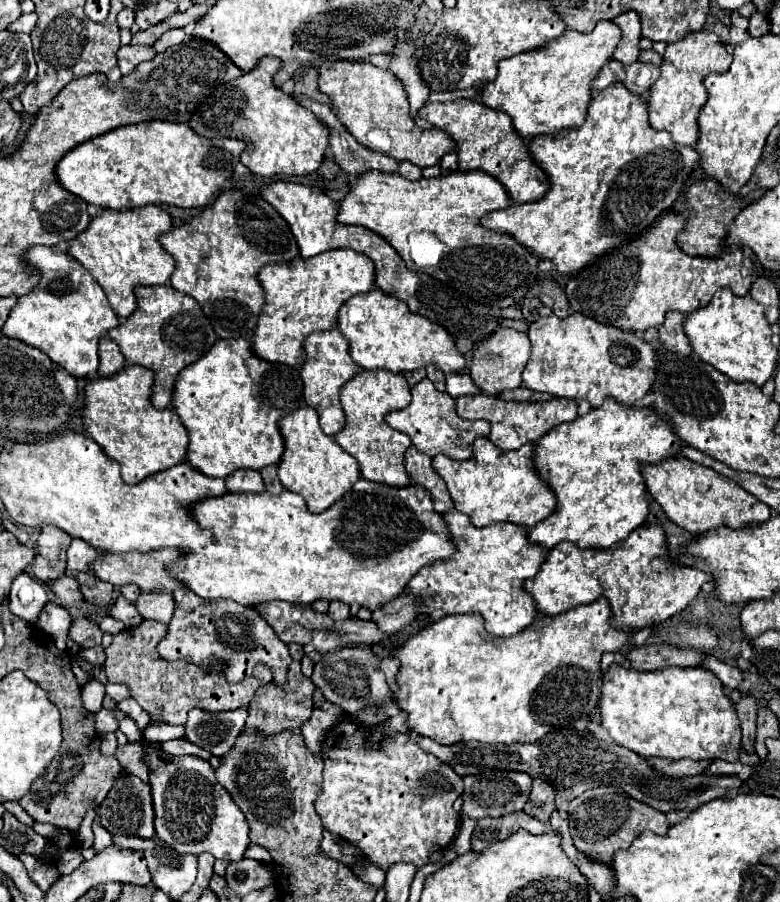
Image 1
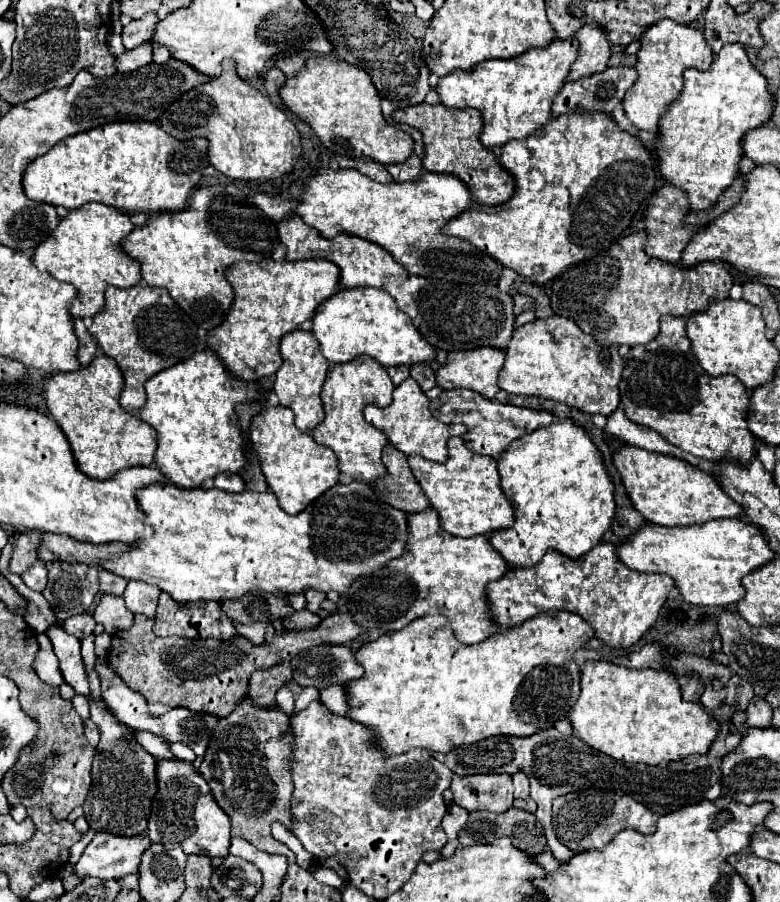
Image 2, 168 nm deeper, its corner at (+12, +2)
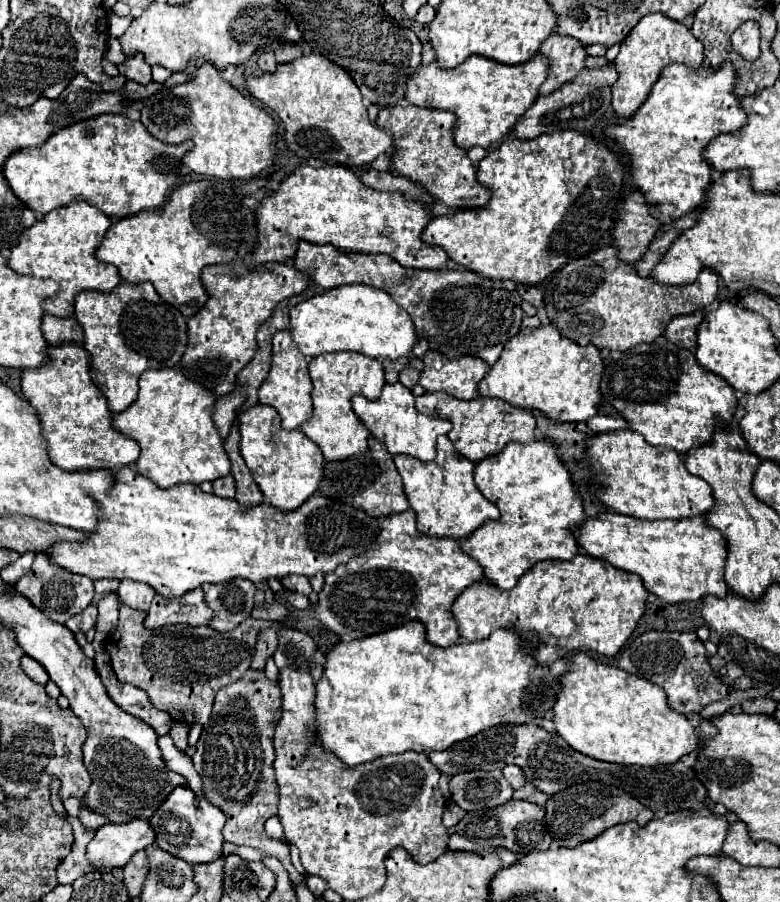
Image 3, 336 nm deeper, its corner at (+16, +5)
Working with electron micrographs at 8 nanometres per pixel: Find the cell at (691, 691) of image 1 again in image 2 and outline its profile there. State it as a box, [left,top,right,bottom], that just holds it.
[570,661,718,765]

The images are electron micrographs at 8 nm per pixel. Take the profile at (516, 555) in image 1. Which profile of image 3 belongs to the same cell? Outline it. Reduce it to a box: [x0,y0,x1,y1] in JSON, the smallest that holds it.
[316,510,484,644]

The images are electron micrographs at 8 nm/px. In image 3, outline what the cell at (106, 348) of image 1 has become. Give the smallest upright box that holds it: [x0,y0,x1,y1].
[42,314,84,346]

